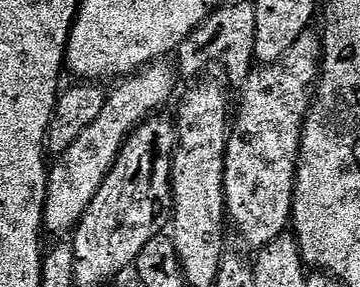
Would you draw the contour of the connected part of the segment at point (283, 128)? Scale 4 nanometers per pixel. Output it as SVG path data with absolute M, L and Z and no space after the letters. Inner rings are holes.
M304 30L295 44L285 51L284 67L271 82L268 75L254 68L244 85L246 140L237 152L230 150L226 153L226 197L245 232L254 238L279 238L292 220L293 206L264 206L264 190L274 190L278 182L288 186L297 182L304 123L308 116L308 86L317 81L322 58L323 39L315 30Z

